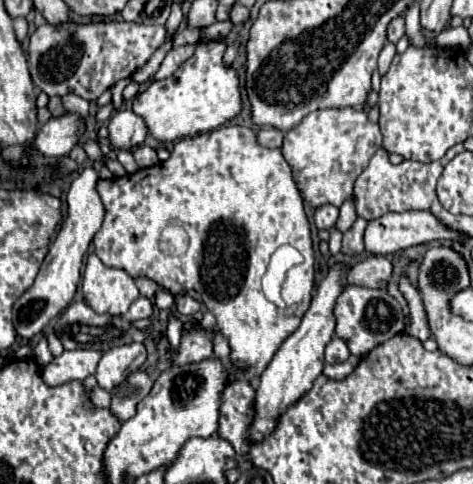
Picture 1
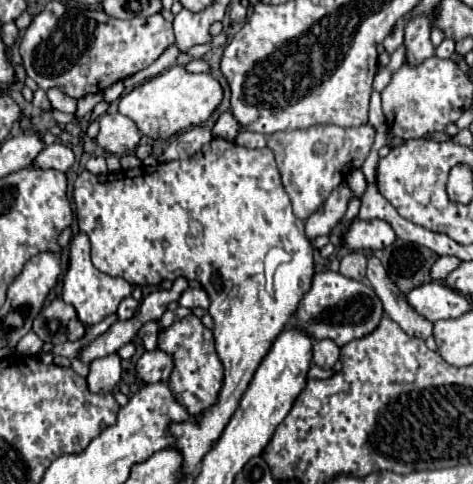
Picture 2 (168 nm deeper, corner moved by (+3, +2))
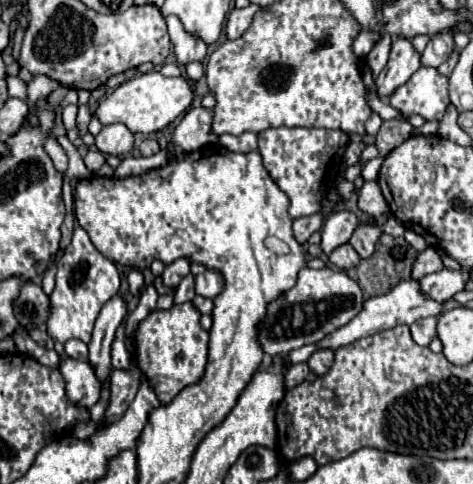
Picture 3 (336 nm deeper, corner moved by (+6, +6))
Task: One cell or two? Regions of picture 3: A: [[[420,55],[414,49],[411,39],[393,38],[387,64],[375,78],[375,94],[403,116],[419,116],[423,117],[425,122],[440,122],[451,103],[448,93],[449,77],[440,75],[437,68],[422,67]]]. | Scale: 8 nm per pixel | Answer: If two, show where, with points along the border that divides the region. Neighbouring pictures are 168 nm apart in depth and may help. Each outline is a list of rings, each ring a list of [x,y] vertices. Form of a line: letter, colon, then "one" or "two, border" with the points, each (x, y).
A: two, border (420, 65), (403, 83), (385, 100)

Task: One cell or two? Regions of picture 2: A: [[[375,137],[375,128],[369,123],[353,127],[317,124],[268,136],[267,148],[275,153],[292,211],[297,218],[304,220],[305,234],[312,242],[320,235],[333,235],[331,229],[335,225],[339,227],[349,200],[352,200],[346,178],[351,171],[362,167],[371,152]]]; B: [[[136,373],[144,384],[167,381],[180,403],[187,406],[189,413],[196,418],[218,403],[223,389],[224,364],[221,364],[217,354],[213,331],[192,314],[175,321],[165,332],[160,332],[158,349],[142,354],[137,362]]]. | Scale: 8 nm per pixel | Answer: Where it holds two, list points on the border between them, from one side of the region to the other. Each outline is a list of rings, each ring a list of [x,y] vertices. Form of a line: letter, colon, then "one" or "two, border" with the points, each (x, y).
A: two, border (345, 182), (343, 181), (324, 200), (322, 205), (304, 220)
B: two, border (158, 349), (160, 348), (165, 351), (174, 362), (167, 380)

